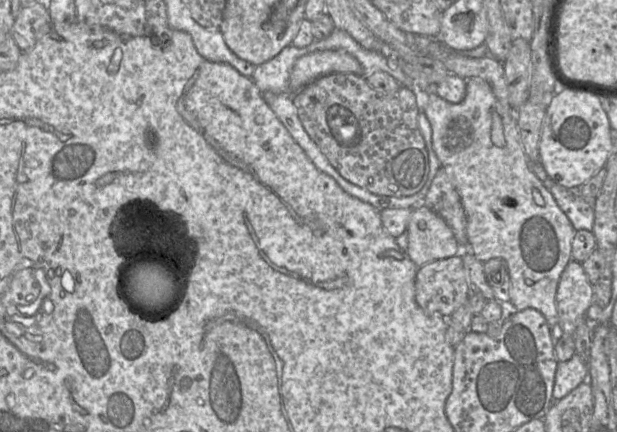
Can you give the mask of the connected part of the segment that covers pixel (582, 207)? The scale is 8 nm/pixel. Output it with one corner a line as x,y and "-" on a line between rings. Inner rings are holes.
554,185
549,192
575,230
593,230
595,200
585,200
578,189
567,189
560,185

